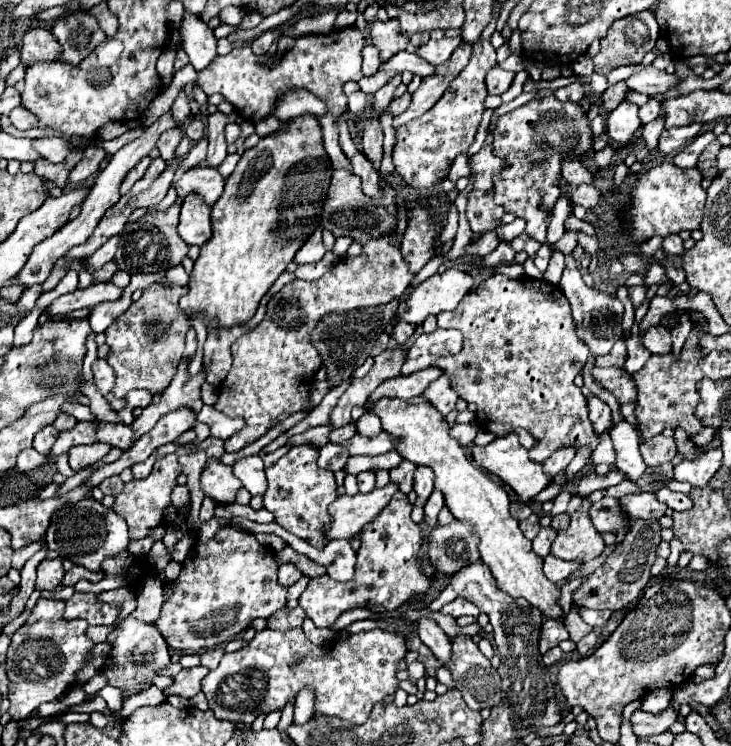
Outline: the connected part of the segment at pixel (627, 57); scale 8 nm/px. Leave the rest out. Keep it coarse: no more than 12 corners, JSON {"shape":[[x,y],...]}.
{"shape":[[650,10],[610,26],[594,56],[594,72],[640,64],[660,26]]}

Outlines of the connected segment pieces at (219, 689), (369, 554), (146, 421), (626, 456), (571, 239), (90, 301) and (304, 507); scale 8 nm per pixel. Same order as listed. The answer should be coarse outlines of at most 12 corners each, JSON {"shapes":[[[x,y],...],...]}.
{"shapes":[[[262,630],[202,680],[246,728],[314,688],[314,716],[364,724],[396,692],[400,634],[314,646]],[[396,492],[360,532],[354,578],[310,580],[298,604],[316,628],[366,606],[424,596],[422,530]],[[188,360],[132,424],[134,440],[150,432],[168,412],[204,406],[200,384],[204,372],[188,376]],[[612,426],[618,470],[636,482],[646,472],[636,428]],[[576,232],[554,248],[566,254],[560,288],[572,304],[578,338],[594,356],[622,338],[624,306],[588,288],[570,258]],[[98,282],[88,288],[60,296],[46,314],[94,308],[106,300],[118,300],[122,288],[112,282]],[[294,446],[266,468],[264,508],[324,548],[336,500],[318,450]]]}

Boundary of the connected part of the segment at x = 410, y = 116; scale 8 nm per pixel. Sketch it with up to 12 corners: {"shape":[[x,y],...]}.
{"shape":[[460,44],[448,62],[422,78],[410,108],[394,118],[394,128],[428,112],[450,80],[470,60],[472,46]]}

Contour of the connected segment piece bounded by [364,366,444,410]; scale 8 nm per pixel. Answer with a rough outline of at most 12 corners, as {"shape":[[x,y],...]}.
{"shape":[[436,366],[410,376],[382,382],[364,404],[372,408],[378,398],[408,400],[422,396],[430,382],[442,376]]}

